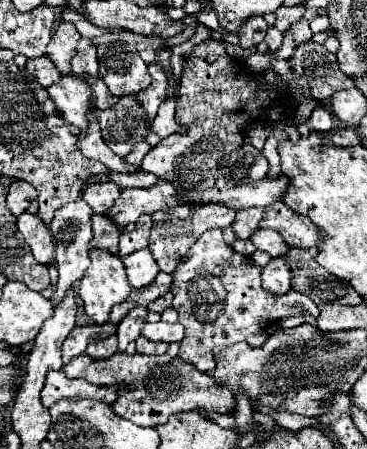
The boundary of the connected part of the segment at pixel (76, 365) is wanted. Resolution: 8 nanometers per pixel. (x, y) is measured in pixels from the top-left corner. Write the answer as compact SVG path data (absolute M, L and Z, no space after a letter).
M116 352L110 358L94 360L88 354L72 358L64 366L64 374L68 378L84 378L96 386L120 386L118 398L110 404L112 412L118 416L138 424L138 426L158 426L164 424L172 414L204 408L218 414L232 414L236 408L236 398L228 386L216 382L212 376L202 374L180 358L172 358L170 354L162 356L144 356L144 354L126 354Z

